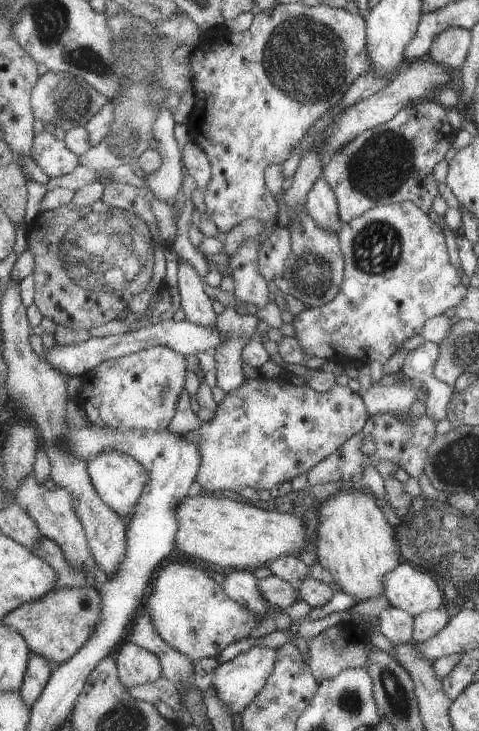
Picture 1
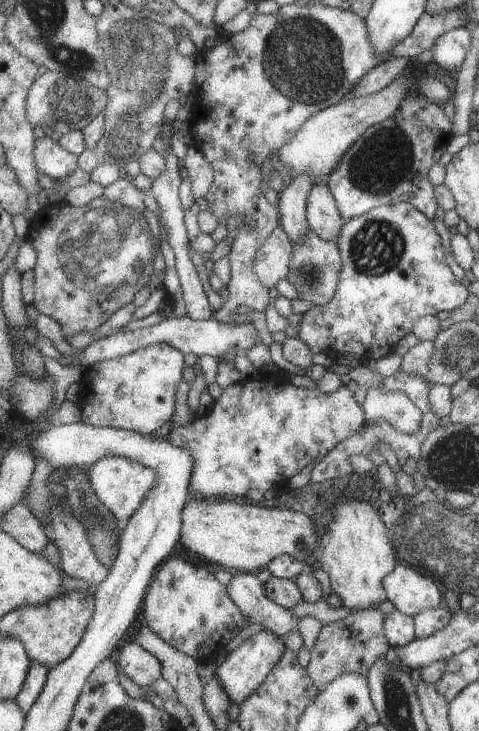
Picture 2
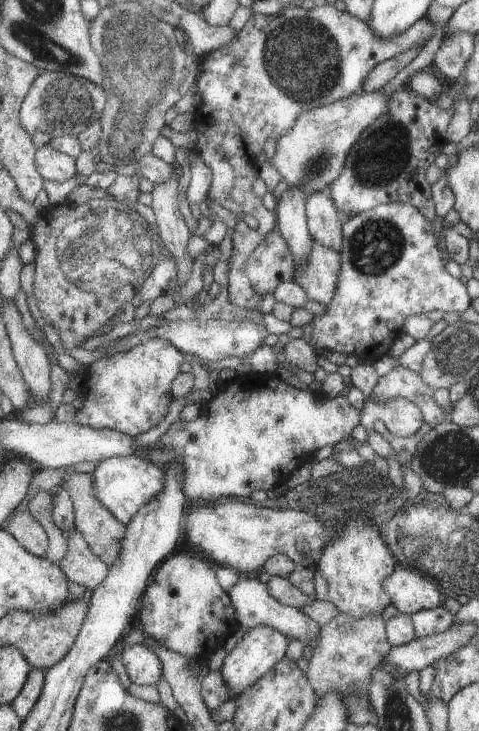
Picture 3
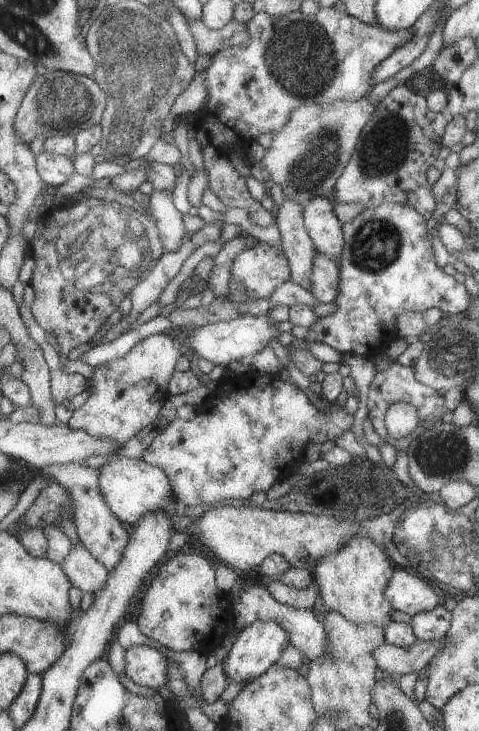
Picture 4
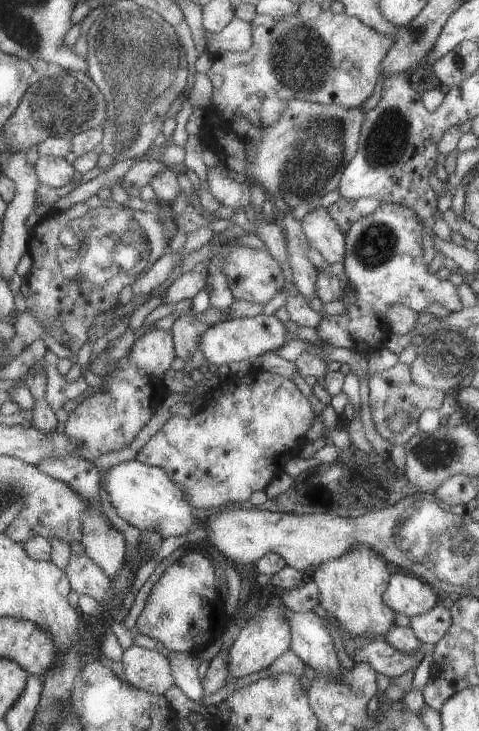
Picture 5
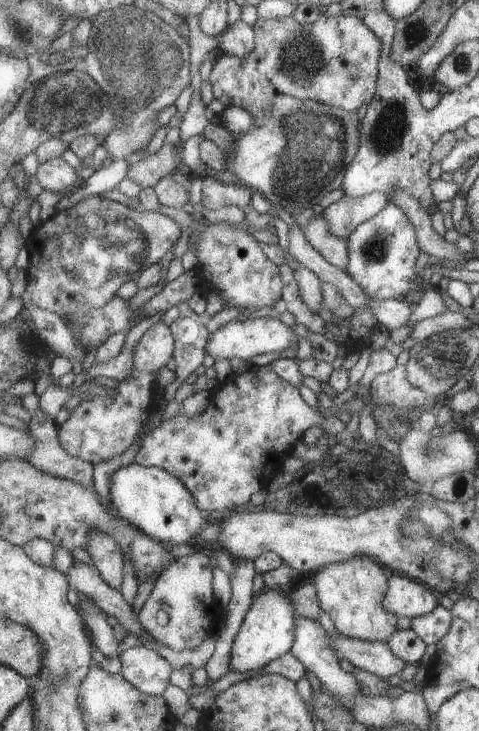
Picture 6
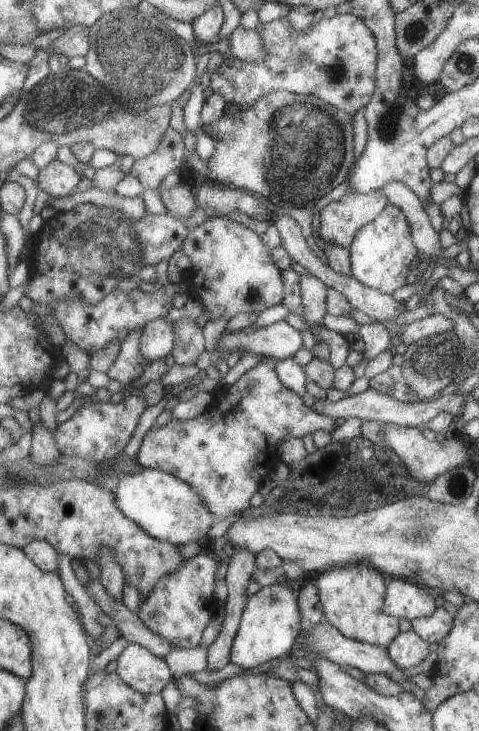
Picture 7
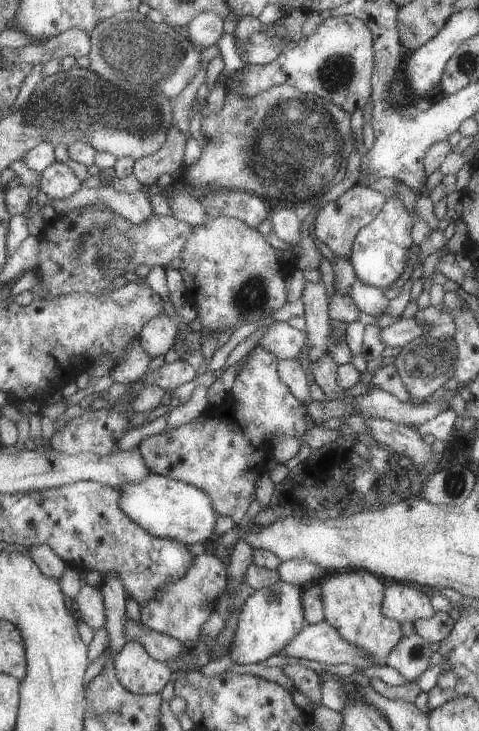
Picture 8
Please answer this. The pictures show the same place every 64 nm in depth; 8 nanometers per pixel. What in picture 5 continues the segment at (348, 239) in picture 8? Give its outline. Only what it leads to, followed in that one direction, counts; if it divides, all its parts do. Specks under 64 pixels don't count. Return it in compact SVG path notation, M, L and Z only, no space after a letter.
M339 196L338 200L326 209L328 215L333 218L339 230L344 234L351 224L358 221L362 216L372 214L380 204L381 202L374 197L348 201Z

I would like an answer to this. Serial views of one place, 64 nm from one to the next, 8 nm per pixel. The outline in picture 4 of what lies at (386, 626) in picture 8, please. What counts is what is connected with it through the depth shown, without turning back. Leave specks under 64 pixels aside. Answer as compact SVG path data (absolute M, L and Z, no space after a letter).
M353 535L336 551L323 555L321 559L317 560L313 579L320 592L323 608L337 611L356 625L374 624L384 628L390 620L389 611L393 609L385 597L386 584L391 578L391 564L387 562L387 555L374 540L359 535Z

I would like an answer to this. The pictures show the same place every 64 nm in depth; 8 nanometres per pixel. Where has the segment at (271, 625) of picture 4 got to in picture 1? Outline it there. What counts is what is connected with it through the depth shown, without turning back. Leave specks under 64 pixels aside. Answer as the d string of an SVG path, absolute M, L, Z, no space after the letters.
M253 646L249 650L237 654L233 659L215 667L210 688L215 696L224 704L230 714L241 714L255 700L273 670L276 649Z

